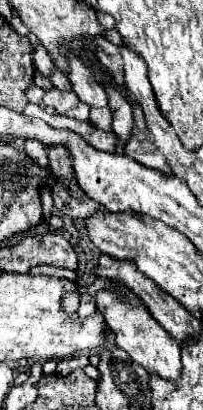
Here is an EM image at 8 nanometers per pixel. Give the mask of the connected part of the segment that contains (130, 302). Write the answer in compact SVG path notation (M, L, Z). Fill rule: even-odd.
M111 280L109 288L103 288L95 296L97 310L103 314L105 324L113 330L115 342L123 348L137 364L141 364L149 374L159 374L161 378L175 380L181 372L181 346L173 336L149 314L147 306L119 280Z

